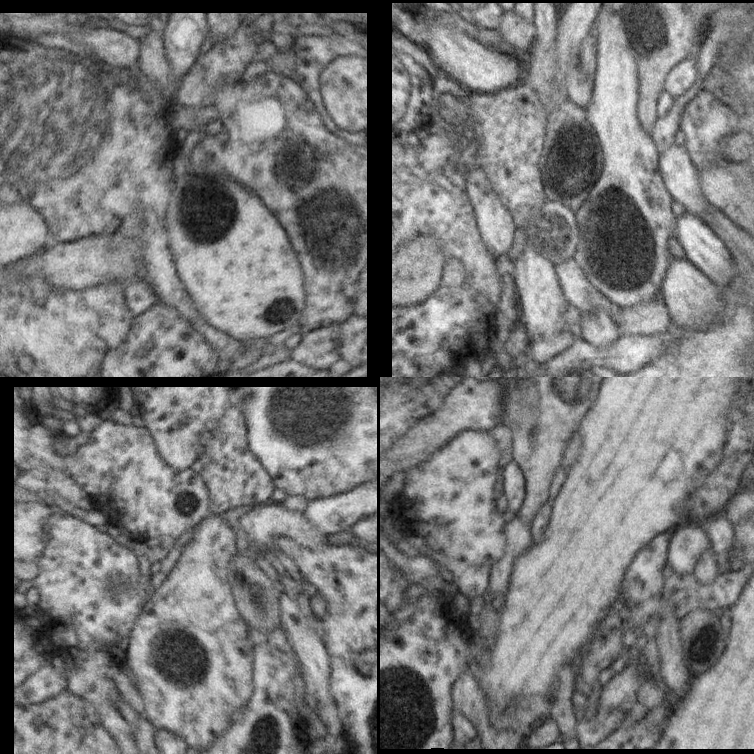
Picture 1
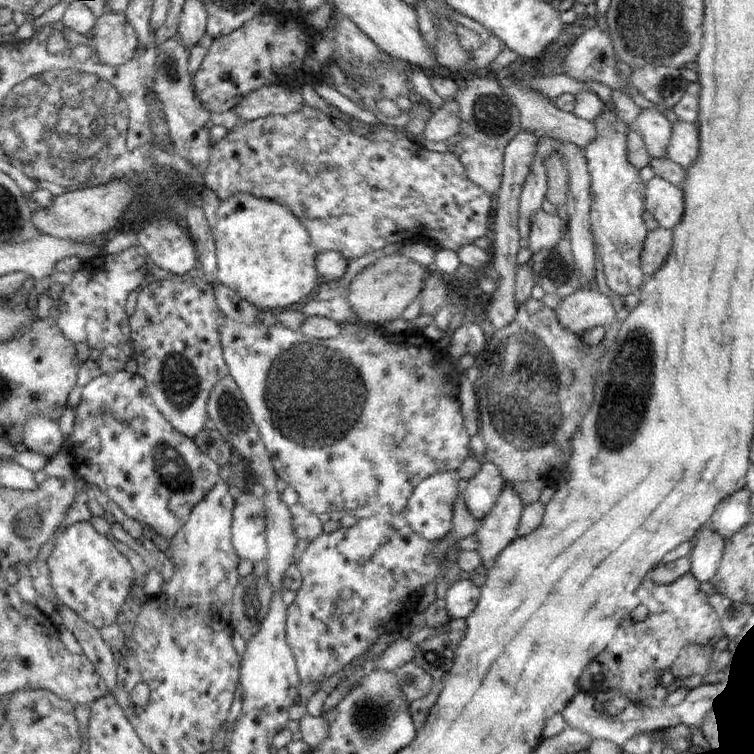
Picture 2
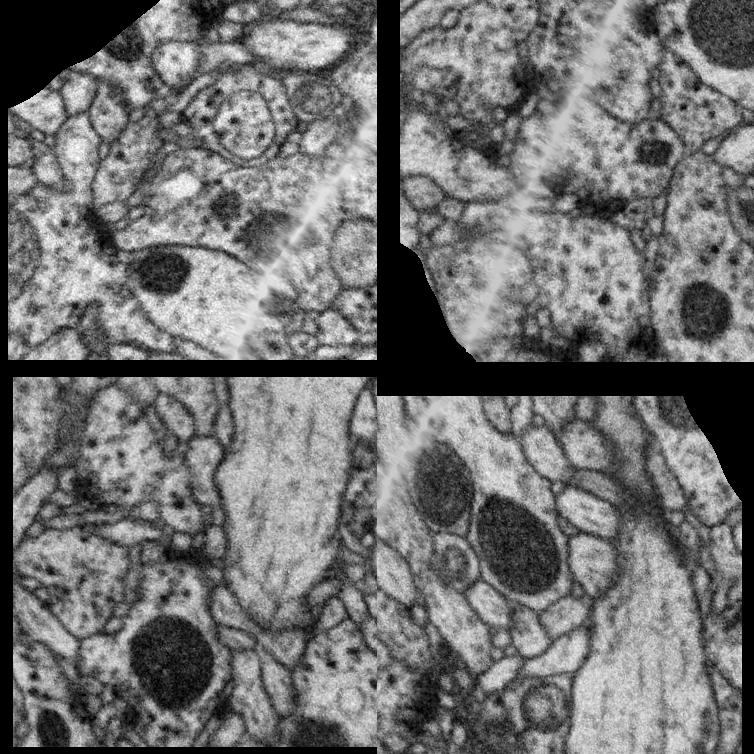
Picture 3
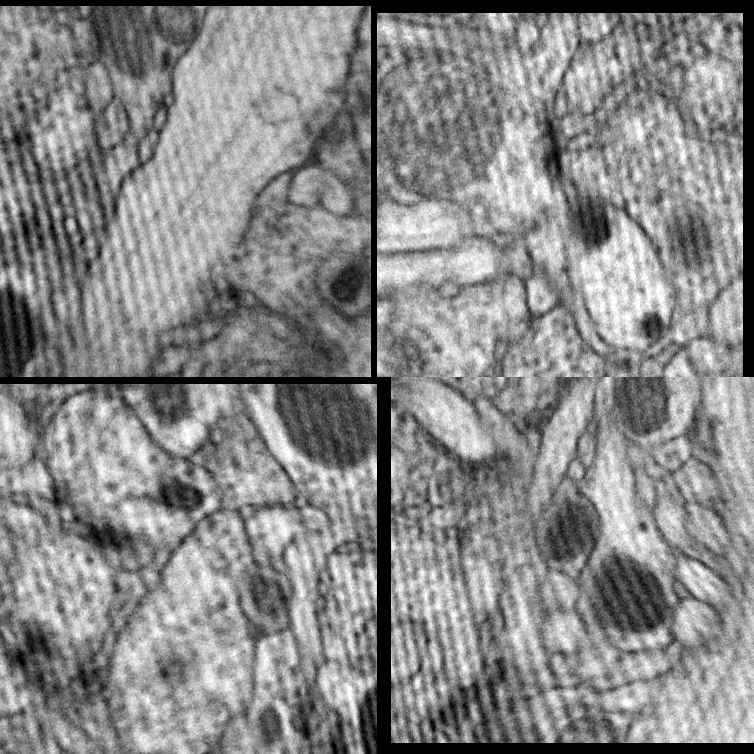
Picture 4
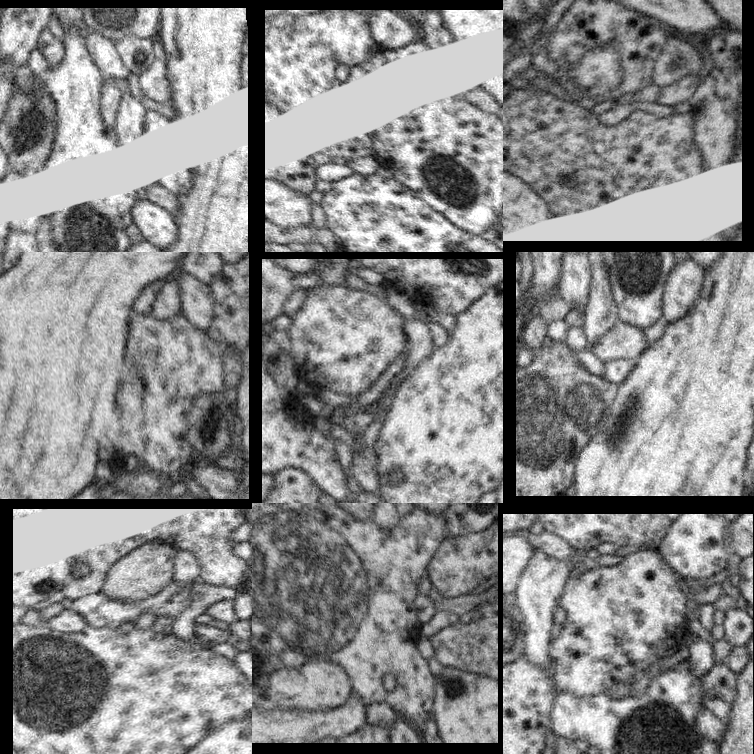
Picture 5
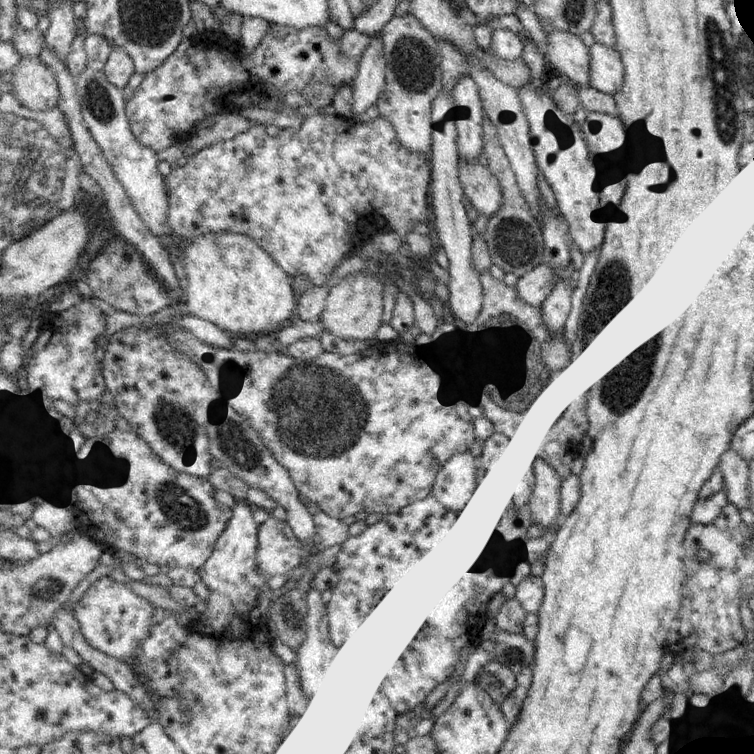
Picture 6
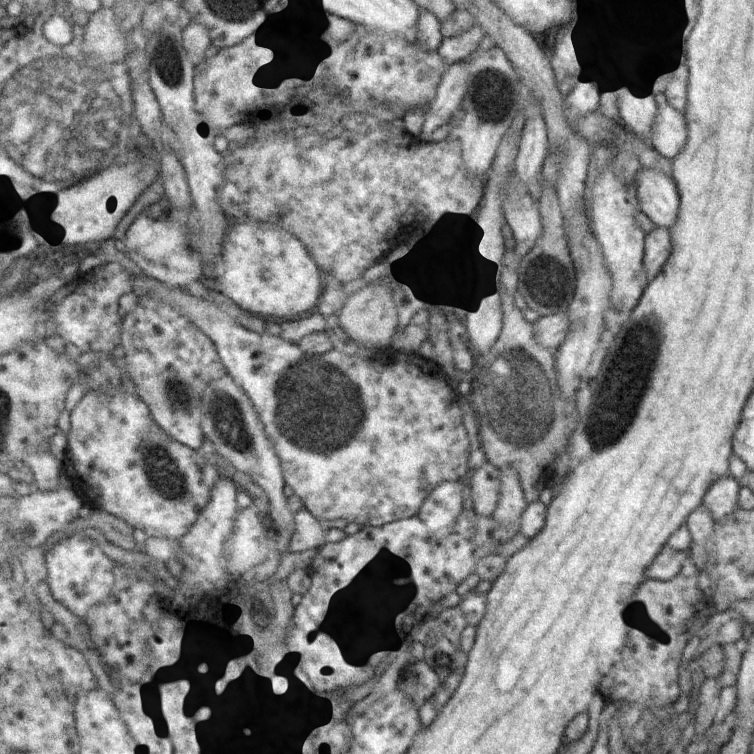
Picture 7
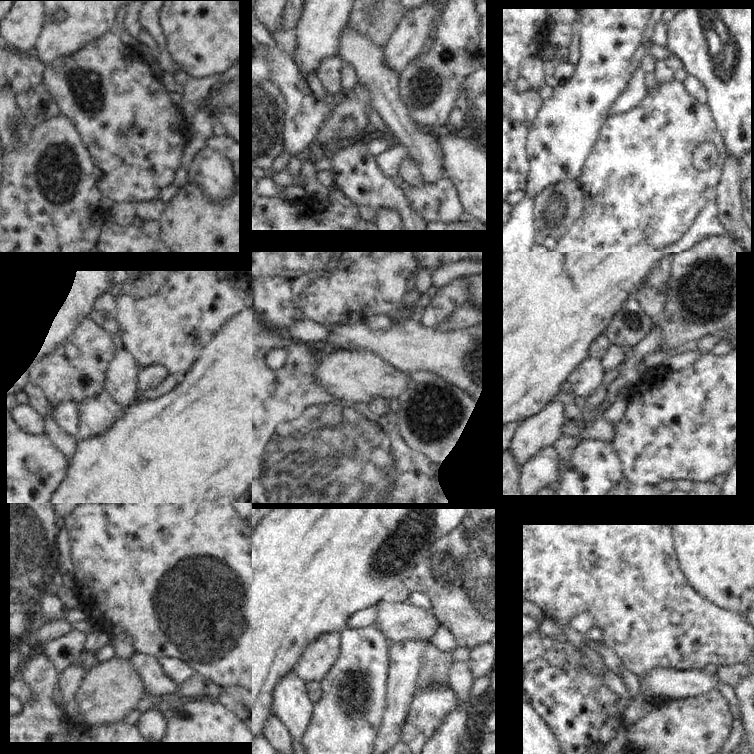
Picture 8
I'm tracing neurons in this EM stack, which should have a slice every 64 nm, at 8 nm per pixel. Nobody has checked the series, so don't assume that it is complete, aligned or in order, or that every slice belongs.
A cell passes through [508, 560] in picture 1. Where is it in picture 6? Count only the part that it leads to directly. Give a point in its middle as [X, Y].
[545, 507]

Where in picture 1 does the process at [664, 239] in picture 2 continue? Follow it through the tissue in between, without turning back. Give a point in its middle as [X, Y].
[694, 303]

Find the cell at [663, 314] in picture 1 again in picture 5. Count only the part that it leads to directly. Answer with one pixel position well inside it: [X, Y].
[624, 342]

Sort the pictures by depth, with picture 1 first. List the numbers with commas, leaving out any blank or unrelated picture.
1, 3, 4, 5, 8, 2, 6, 7

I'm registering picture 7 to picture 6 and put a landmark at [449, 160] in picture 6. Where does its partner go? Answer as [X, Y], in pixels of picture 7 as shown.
[501, 191]

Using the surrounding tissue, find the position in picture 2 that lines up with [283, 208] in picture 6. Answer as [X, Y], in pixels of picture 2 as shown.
[329, 194]

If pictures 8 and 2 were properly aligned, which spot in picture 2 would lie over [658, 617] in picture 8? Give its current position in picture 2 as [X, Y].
[298, 159]

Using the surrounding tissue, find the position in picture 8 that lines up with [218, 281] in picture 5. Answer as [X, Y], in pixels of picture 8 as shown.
[93, 381]

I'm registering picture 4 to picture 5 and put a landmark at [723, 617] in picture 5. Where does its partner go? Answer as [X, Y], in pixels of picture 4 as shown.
[77, 209]

